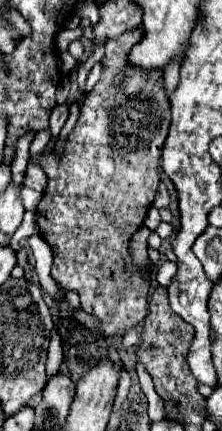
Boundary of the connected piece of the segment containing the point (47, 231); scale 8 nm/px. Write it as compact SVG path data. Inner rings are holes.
M133 28L121 38L111 38L103 56L103 74L95 88L85 96L81 114L67 134L63 154L57 156L57 150L47 150L39 166L47 174L47 188L37 206L37 220L43 240L53 250L53 268L51 278L59 284L61 296L67 292L77 292L81 296L81 310L95 316L99 320L99 330L87 328L81 322L73 322L73 326L63 334L63 342L67 346L87 346L97 338L113 338L121 336L127 328L137 326L147 314L147 296L149 296L149 280L141 276L141 268L129 254L131 236L143 226L147 210L153 204L155 190L159 184L159 160L161 148L169 132L171 122L171 106L167 98L167 90L163 86L161 70L143 70L133 68L129 64L129 50L139 44L143 38L141 28ZM137 72L137 78L131 76ZM115 74L125 74L125 82L121 86L113 84Z

